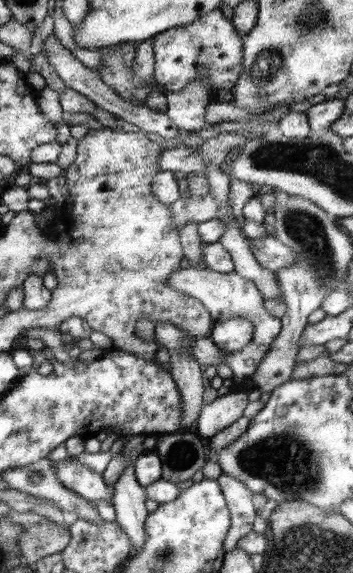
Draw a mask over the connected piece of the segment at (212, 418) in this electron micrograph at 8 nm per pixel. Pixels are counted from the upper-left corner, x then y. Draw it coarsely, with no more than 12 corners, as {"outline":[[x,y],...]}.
{"outline":[[240,389],[204,404],[196,434],[208,441],[243,417]]}

